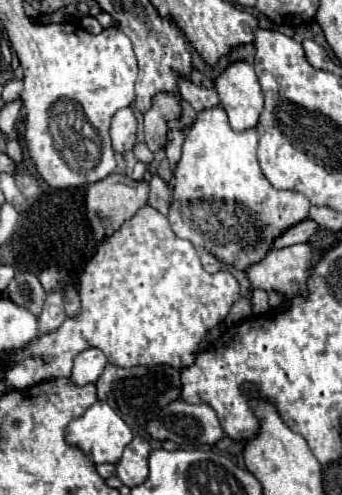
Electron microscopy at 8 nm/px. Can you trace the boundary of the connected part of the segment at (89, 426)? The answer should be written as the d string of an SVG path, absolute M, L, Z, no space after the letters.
M96 401L82 417L74 419L74 421L68 425L68 435L66 435L66 439L68 439L70 445L80 447L80 449L90 457L90 461L94 461L96 465L98 465L98 463L118 463L118 459L122 457L124 447L132 441L132 431L130 431L130 427L116 415L116 411L114 411L108 403Z

